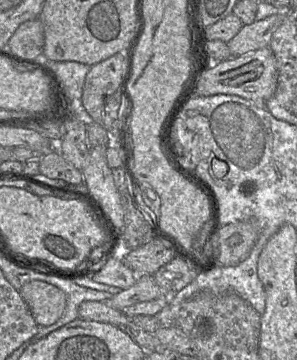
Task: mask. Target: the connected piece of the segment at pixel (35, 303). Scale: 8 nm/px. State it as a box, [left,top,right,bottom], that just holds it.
[19,280,66,327]

